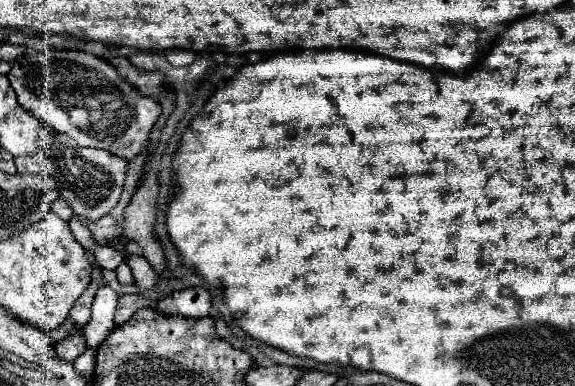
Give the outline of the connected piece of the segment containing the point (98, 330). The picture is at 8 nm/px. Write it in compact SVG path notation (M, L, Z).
M102 286L96 296L94 296L94 304L92 304L92 322L86 324L82 328L88 348L96 350L106 336L114 330L114 310L118 304L118 296L110 286Z

